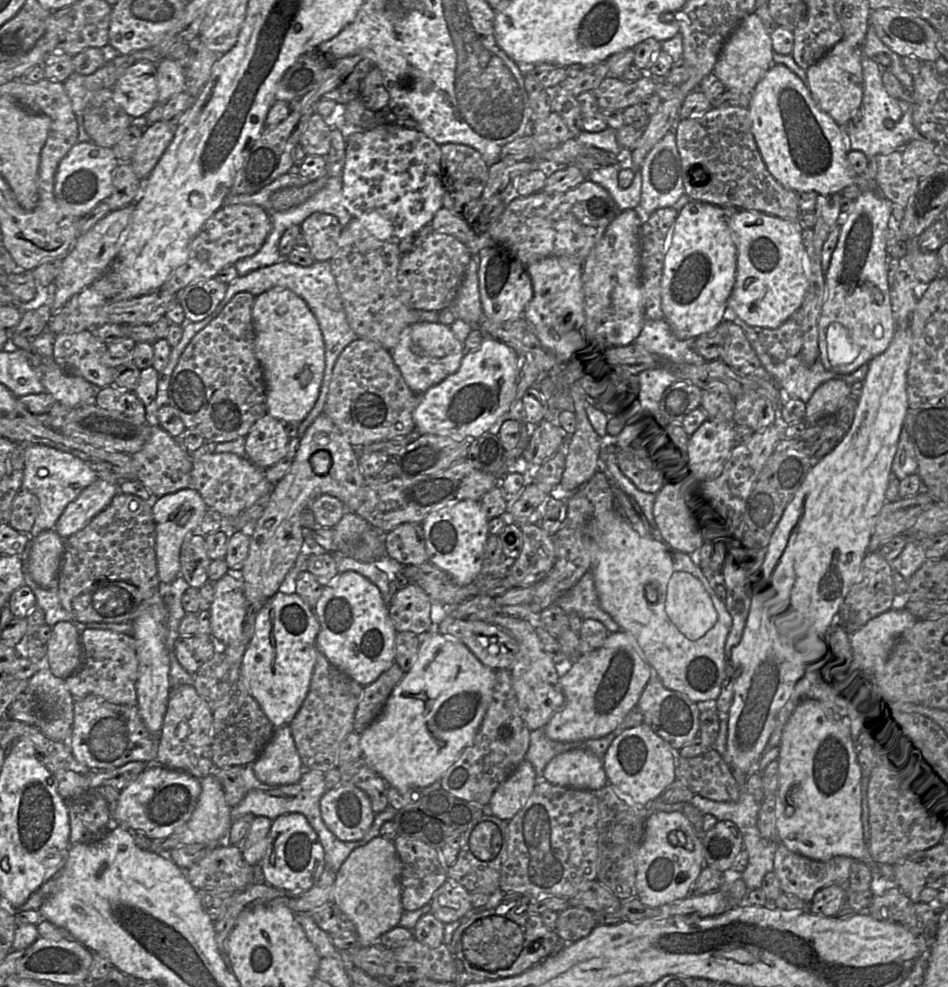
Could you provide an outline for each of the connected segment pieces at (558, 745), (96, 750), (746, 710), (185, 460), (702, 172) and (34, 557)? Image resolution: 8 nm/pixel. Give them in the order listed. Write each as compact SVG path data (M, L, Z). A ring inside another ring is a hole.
M544 728L530 731L529 747L525 756L536 773L536 784L543 779L543 772L548 762L556 755L572 749L580 749L581 741L560 742L551 740Z
M94 695L73 700L73 725L68 746L74 760L85 768L111 770L135 761L154 764L159 743L159 735L146 728L137 706L112 704Z
M910 325L899 327L889 347L880 355L874 357L868 363L868 372L863 381L862 393L857 397L857 406L854 419L850 429L838 442L836 447L819 460L808 472L802 485L795 493L792 500L786 506L783 515L777 524L769 545L766 547L766 559L761 576L757 582L753 595L751 612L747 618L741 641L732 649L732 662L736 670L736 682L734 685L734 697L728 712L728 735L727 752L731 757L731 770L747 772L749 776L753 772L759 772L758 762L766 750L768 740L775 728L777 715L790 699L797 682L807 673L812 658L820 652L822 644L832 631L840 607L845 600L850 588L857 582L860 574L861 563L868 554L868 546L877 517L886 503L886 490L888 487L889 475L892 472L892 463L897 451L898 441L904 420L909 409L907 395L907 373L911 360L912 330Z
M159 425L151 426L149 437L143 448L131 456L137 470L137 479L154 498L190 488L193 468L191 453L187 452L175 437L169 435Z
M712 107L699 116L680 120L676 144L685 193L691 200L759 211L797 222L800 209L796 192L782 186L768 171L752 133L748 107Z
M54 529L32 539L25 570L39 586L49 589L57 585L64 545L65 539Z

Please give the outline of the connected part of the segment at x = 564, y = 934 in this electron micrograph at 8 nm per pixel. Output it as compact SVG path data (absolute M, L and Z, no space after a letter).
M570 906L558 913L555 932L563 943L574 943L588 936L597 925L593 911Z

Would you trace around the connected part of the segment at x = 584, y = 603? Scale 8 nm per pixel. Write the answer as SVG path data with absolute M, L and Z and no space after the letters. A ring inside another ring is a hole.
M590 570L553 605L563 609L567 615L575 613L582 621L585 619L598 620L609 633L621 630L612 617L601 608L593 573Z

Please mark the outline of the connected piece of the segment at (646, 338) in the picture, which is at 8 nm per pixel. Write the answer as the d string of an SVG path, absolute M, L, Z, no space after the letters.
M665 319L645 320L635 341L674 365L703 364L706 360L693 349L694 339L678 339Z

